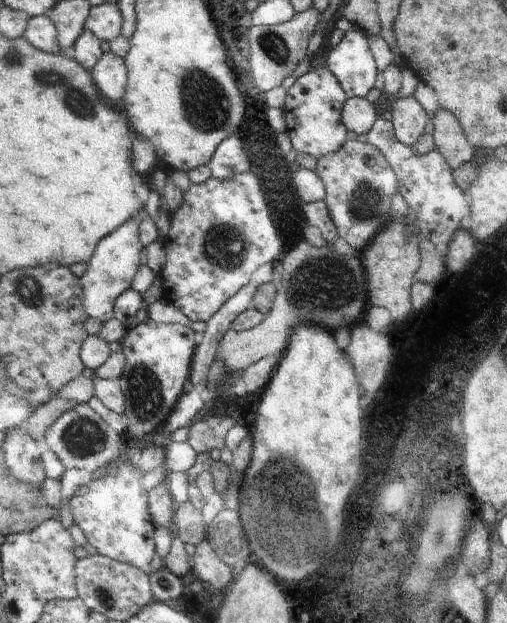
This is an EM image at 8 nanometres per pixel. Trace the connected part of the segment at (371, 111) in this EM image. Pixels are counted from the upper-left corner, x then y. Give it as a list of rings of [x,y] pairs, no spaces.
[[[361,97],[349,98],[343,111],[343,122],[355,134],[369,134],[381,118],[377,106]]]

